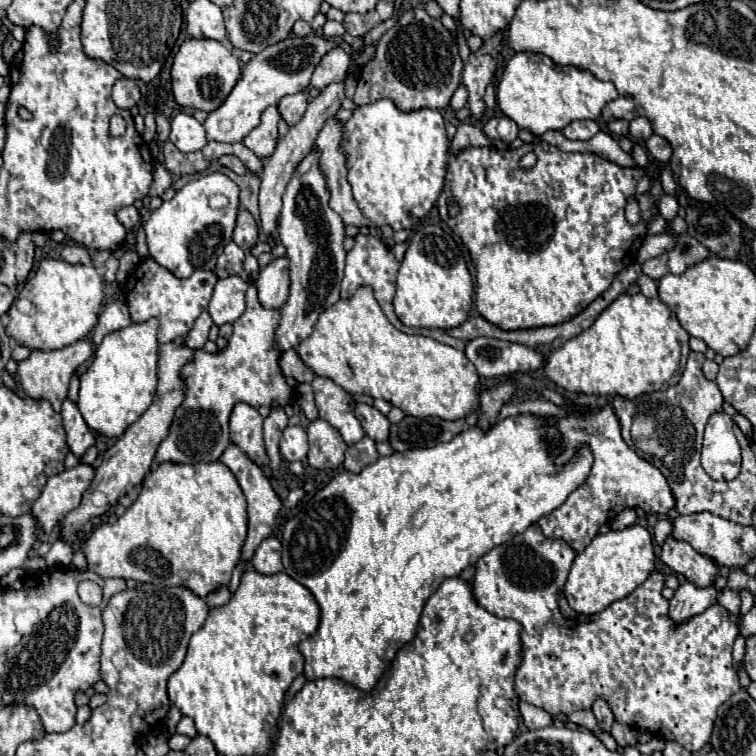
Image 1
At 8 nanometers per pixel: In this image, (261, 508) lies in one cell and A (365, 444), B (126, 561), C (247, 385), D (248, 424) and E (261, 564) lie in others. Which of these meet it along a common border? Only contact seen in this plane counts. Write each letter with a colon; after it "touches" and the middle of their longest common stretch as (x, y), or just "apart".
A: apart
B: touches (245, 500)
C: touches (224, 450)
D: touches (251, 460)
E: touches (258, 546)

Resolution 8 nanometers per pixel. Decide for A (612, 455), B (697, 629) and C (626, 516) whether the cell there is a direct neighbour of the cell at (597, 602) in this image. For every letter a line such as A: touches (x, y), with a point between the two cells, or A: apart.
A: touches (589, 543)
B: touches (618, 598)
C: touches (622, 528)

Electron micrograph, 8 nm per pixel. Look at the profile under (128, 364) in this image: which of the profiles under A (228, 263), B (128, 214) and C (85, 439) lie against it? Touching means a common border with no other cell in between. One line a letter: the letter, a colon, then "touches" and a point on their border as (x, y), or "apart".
A: apart
B: apart
C: touches (82, 416)

